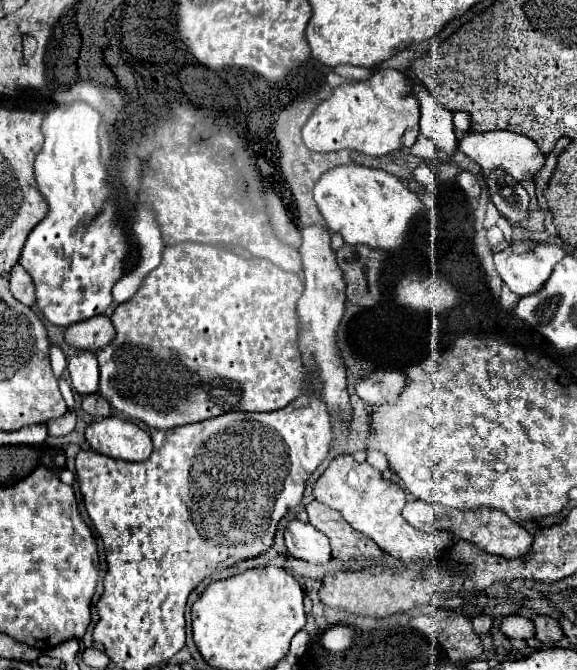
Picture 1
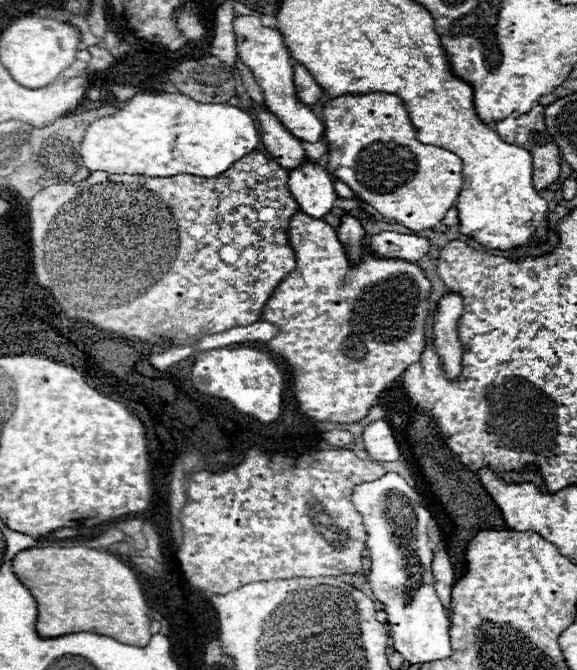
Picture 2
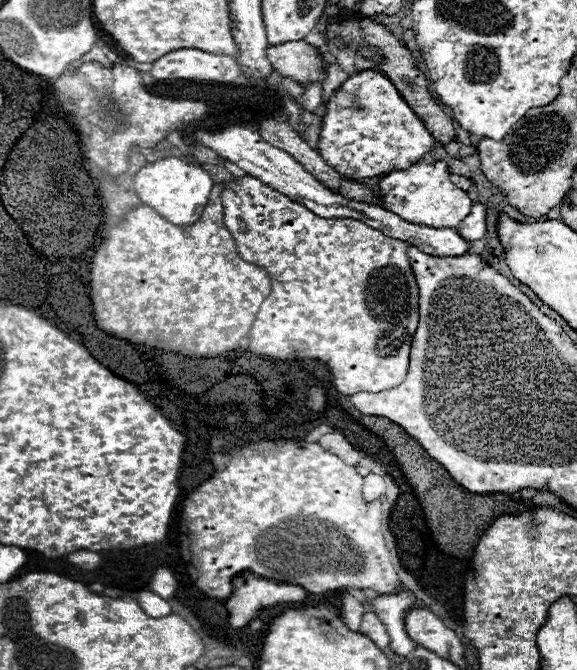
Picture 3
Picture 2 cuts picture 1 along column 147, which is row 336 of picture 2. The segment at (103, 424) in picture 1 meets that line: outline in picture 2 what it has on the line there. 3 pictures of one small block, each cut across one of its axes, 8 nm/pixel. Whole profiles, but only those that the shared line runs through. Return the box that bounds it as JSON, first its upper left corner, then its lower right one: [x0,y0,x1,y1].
[432,292,462,380]

